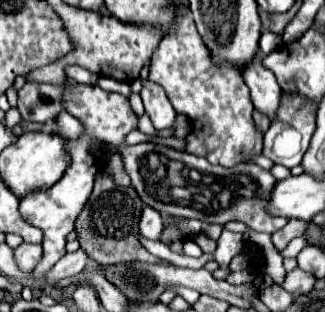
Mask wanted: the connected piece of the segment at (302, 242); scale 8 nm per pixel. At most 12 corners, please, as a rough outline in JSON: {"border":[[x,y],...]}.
{"border":[[298,237],[282,251],[282,257],[296,257],[306,245],[304,237]]}

